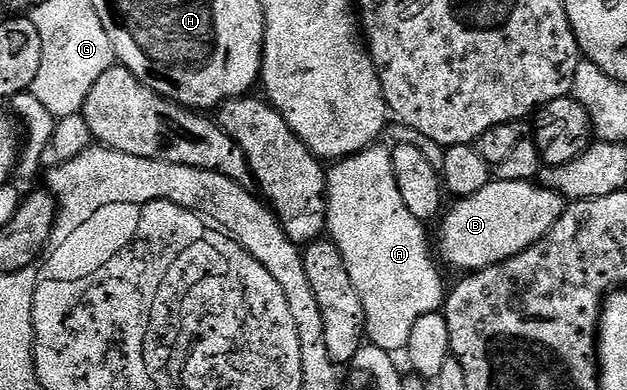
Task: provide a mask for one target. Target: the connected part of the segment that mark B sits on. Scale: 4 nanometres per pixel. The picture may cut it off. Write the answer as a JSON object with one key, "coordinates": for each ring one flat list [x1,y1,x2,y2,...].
{"coordinates":[[493,180,490,187,478,191,478,195,459,198,455,202,456,206,452,210,449,208,439,222,439,260,452,269,475,271,502,263,541,241,554,227,554,223,558,223,565,211,566,201,559,193,542,187,532,189,532,186,531,180]]}

